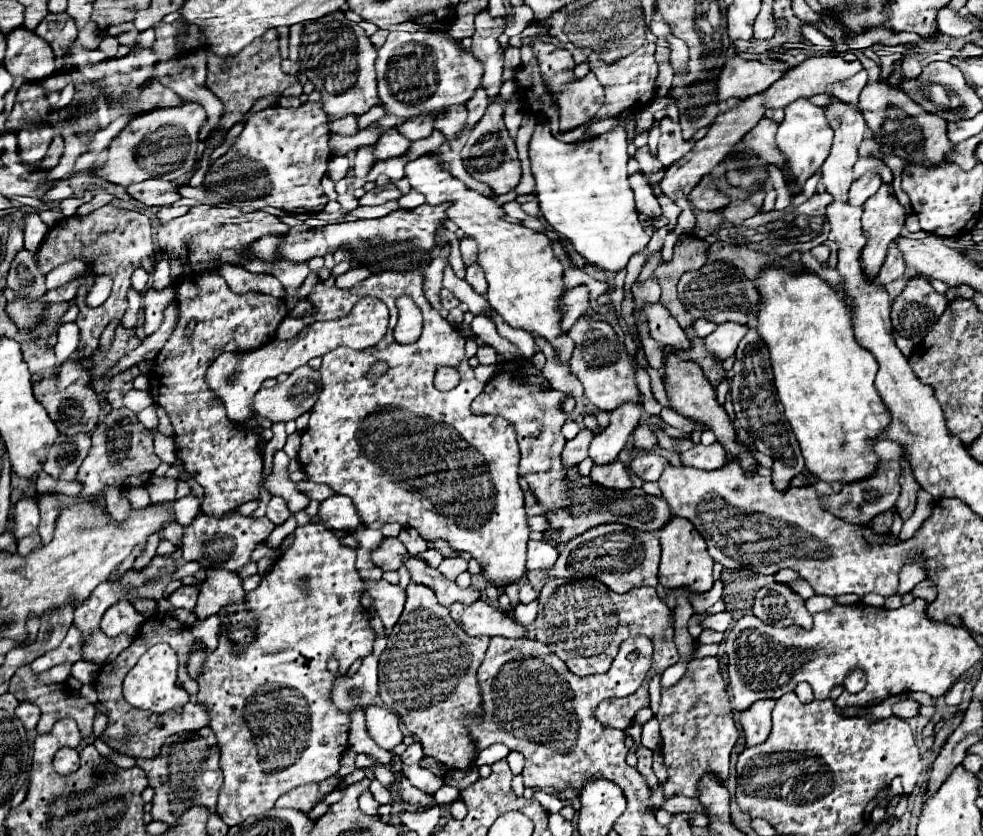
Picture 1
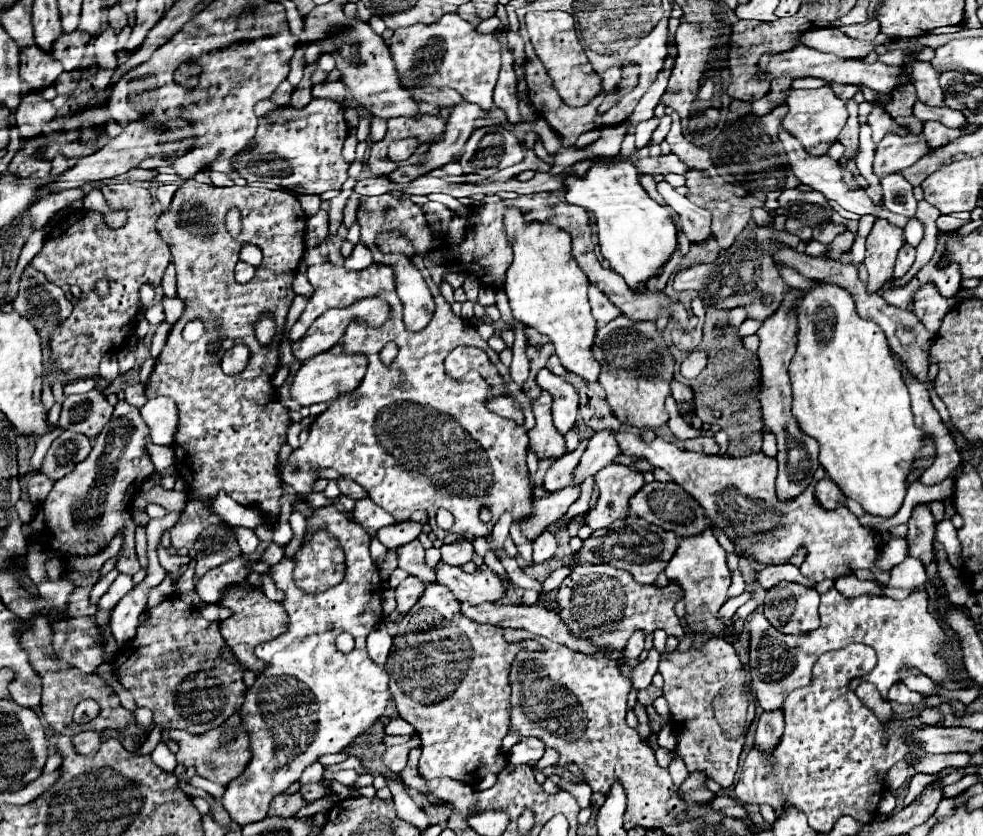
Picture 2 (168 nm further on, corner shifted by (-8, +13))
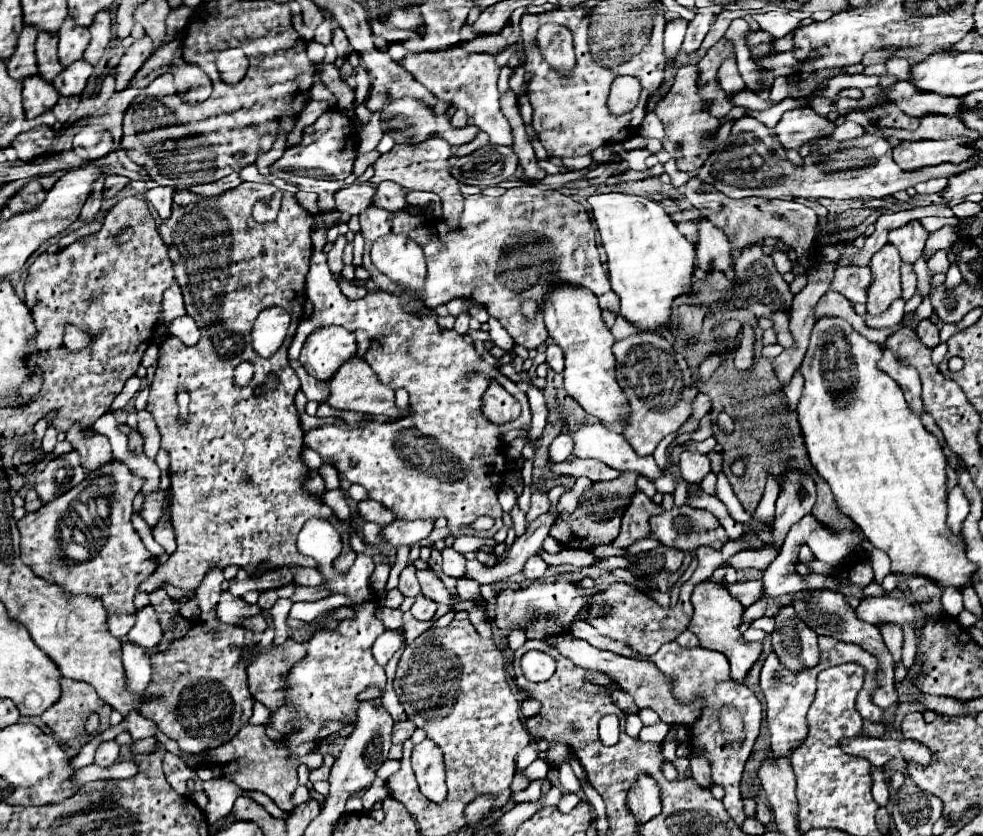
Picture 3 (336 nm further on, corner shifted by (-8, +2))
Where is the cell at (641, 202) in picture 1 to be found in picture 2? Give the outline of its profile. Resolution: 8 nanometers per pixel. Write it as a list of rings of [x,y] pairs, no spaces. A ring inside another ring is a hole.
[[[661,181],[657,183],[657,191],[665,199],[665,203],[681,217],[683,221],[683,233],[691,243],[705,241],[711,235],[711,215],[691,203],[687,197],[679,194],[669,183]]]

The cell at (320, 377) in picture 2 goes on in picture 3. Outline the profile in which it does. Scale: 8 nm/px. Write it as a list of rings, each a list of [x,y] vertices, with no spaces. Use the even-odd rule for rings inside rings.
[[[355,358],[347,364],[343,364],[337,374],[329,380],[329,388],[331,388],[331,396],[327,400],[329,406],[339,408],[339,410],[353,410],[353,412],[365,412],[365,414],[375,414],[375,416],[387,416],[391,420],[399,420],[411,414],[411,408],[407,410],[399,410],[395,404],[395,390],[393,388],[385,388],[381,384],[381,380],[377,380],[377,374],[371,370],[371,366],[361,360]]]

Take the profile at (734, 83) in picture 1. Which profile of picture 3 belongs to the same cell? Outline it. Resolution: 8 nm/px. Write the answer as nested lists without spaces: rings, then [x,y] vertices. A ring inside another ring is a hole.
[[[897,82],[887,90],[887,96],[893,104],[897,104],[909,116],[929,116],[929,114],[945,114],[959,116],[961,114],[961,98],[939,96],[931,92],[919,92],[911,82]]]

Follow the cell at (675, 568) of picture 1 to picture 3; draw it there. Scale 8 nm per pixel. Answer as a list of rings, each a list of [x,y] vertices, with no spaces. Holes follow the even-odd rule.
[[[711,580],[701,582],[695,588],[691,602],[695,608],[695,614],[693,614],[693,620],[689,624],[689,630],[699,638],[699,646],[723,652],[731,664],[733,680],[743,682],[747,672],[753,668],[753,664],[759,660],[759,654],[763,652],[761,642],[747,642],[743,638],[743,634],[739,632],[745,606],[741,606],[737,600],[733,600],[733,596],[729,596],[729,592],[725,588],[721,588],[717,582],[711,582]]]

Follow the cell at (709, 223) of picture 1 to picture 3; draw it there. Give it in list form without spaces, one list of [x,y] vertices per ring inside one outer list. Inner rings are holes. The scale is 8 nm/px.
[[[691,178],[683,186],[683,196],[693,202],[705,215],[705,218],[711,220],[717,228],[721,228],[733,246],[733,252],[739,254],[745,246],[755,244],[763,236],[773,236],[777,240],[783,240],[789,248],[793,248],[801,260],[801,264],[811,266],[813,264],[813,240],[815,240],[815,228],[817,228],[817,214],[799,202],[784,199],[767,200],[763,198],[747,197],[742,199],[733,199],[721,192],[707,190],[707,192],[697,192],[703,184]]]

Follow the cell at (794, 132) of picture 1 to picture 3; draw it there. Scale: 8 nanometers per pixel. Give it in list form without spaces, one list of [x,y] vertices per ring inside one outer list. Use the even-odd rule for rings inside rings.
[[[809,106],[787,110],[775,126],[777,138],[785,148],[799,150],[803,144],[813,144],[823,134],[835,128],[833,122],[821,118]]]

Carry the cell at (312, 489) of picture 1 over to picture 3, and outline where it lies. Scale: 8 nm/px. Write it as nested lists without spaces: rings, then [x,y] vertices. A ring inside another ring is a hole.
[[[375,500],[359,502],[359,514],[361,514],[361,518],[383,524],[383,526],[391,524],[391,520],[397,520],[397,516],[393,516],[393,512],[389,512],[383,504],[377,504]]]

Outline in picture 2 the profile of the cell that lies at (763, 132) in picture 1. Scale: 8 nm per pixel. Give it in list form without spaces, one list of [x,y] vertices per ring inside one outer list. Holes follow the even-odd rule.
[[[779,125],[779,141],[781,141],[783,147],[785,147],[785,153],[787,153],[787,157],[789,157],[789,165],[791,165],[791,169],[793,169],[793,175],[795,175],[803,185],[807,185],[807,187],[811,187],[811,189],[815,189],[815,191],[821,191],[829,201],[835,201],[835,203],[837,203],[839,207],[843,207],[845,211],[859,213],[859,215],[871,213],[871,215],[875,215],[876,218],[886,219],[891,221],[891,223],[895,223],[895,225],[899,225],[899,227],[903,227],[903,225],[907,223],[905,217],[895,215],[895,213],[887,211],[885,207],[875,207],[875,205],[871,203],[871,199],[865,195],[863,189],[849,189],[849,187],[841,181],[843,171],[841,171],[841,167],[839,167],[837,161],[829,159],[827,155],[823,155],[823,157],[813,157],[813,155],[809,155],[809,153],[803,149],[803,145],[801,145],[791,133],[787,133],[787,131],[783,129],[783,125]]]

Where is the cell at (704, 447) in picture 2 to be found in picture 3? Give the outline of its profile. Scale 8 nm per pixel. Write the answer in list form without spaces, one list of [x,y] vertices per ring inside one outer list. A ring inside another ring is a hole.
[[[683,450],[679,460],[679,470],[687,484],[699,484],[711,472],[711,464],[705,454]]]

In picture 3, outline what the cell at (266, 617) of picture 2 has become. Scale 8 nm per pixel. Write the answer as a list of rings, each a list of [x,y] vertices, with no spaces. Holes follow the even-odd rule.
[[[289,638],[281,646],[271,646],[265,652],[255,652],[249,656],[249,692],[251,696],[265,704],[271,712],[285,704],[285,694],[275,694],[285,690],[285,672],[305,658],[305,644],[297,644]]]

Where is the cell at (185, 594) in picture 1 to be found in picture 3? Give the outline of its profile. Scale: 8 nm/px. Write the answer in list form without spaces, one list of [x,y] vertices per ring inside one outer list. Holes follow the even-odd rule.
[[[221,592],[221,602],[217,604],[217,618],[221,622],[241,626],[245,618],[257,616],[261,608],[257,604],[247,604],[241,598],[231,598],[229,592]]]

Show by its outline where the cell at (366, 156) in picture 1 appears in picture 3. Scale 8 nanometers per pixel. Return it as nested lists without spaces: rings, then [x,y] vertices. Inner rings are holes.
[[[429,138],[421,144],[395,144],[391,152],[383,154],[373,164],[375,174],[369,182],[377,186],[383,180],[391,180],[391,182],[397,182],[405,188],[435,192],[435,194],[439,194],[439,198],[443,202],[445,222],[455,224],[463,212],[463,194],[459,190],[459,182],[449,172],[449,158],[451,156],[453,156],[453,148],[443,138]]]

